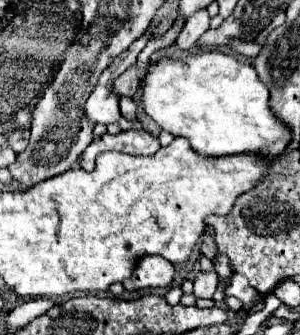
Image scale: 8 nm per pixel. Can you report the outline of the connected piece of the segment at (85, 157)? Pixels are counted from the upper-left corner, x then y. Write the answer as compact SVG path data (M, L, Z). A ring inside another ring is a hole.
M130 129L130 131L122 131L118 135L100 135L94 137L94 141L82 151L80 155L80 167L84 171L92 171L94 169L94 159L98 153L102 151L122 151L128 155L152 155L160 149L160 143L156 137L152 137L146 131L138 131L138 129Z

